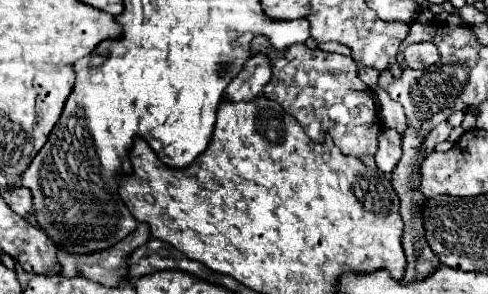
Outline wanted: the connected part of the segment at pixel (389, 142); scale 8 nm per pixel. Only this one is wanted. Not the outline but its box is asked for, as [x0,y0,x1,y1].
[376,128,402,174]

